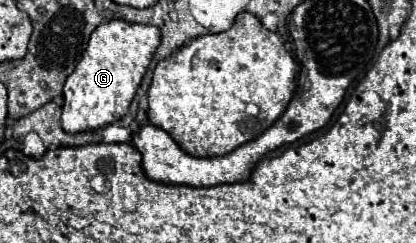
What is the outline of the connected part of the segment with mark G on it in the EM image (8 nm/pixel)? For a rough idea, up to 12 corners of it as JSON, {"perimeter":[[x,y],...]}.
{"perimeter":[[97,26],[63,88],[63,130],[121,120],[161,32]]}

